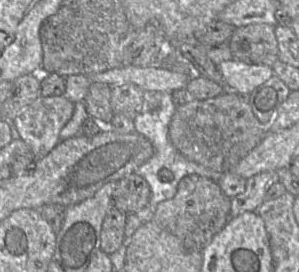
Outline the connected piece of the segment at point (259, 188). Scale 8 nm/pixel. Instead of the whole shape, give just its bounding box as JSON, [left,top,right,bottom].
[230,172,275,217]

